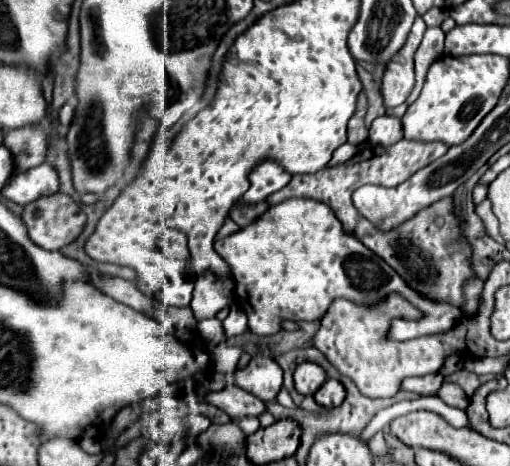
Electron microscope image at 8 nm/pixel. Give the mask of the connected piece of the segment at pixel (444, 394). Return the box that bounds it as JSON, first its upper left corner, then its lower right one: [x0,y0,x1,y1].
[438,384,468,408]

